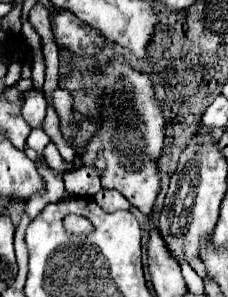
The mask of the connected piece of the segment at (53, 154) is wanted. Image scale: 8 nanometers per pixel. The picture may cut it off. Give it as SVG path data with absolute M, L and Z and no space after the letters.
M49 142L47 148L45 148L45 160L47 160L49 168L55 168L57 172L69 170L69 164L63 162L63 158L61 158L61 154L59 154L59 150L57 150L57 146L53 142Z

